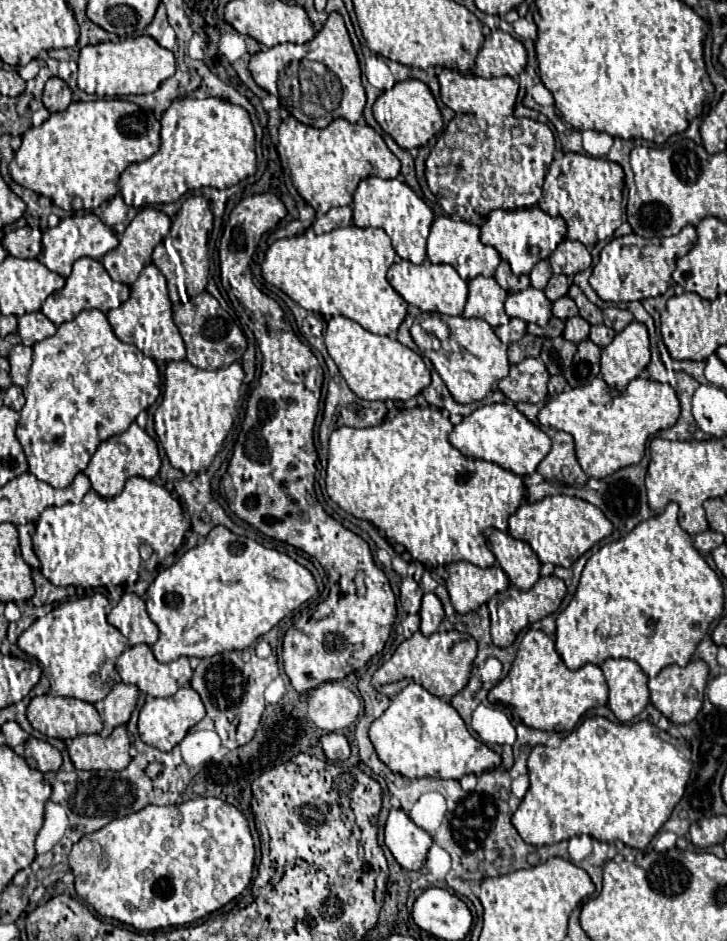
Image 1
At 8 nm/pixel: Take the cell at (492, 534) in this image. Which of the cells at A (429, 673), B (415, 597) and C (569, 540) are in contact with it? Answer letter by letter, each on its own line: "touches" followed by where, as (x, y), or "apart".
A: apart
B: apart
C: touches (528, 545)

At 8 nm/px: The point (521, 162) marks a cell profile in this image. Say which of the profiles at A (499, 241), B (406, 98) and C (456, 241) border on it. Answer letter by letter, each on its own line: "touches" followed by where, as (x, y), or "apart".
A: touches (506, 209)
B: touches (439, 133)
C: touches (464, 219)

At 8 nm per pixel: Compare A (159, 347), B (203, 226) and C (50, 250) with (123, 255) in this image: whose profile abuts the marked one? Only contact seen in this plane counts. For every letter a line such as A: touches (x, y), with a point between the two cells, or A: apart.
A: touches (139, 273)
B: touches (161, 241)
C: touches (112, 249)

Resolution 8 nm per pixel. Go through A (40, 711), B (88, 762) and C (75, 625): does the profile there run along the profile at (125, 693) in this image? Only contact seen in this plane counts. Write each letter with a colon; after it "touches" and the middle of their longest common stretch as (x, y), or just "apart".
A: touches (100, 718)
B: touches (112, 731)
C: touches (106, 694)

